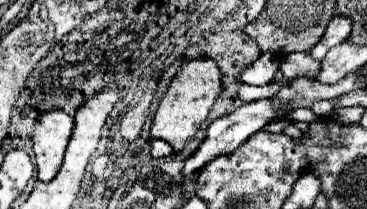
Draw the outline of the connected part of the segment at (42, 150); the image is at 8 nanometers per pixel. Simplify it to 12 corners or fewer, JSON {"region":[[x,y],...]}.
{"region":[[49,111],[31,135],[39,181],[55,179],[73,117]]}

